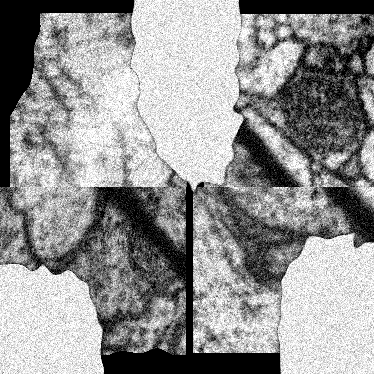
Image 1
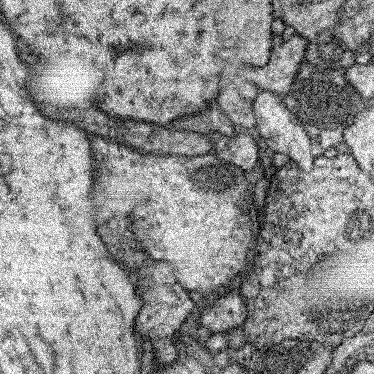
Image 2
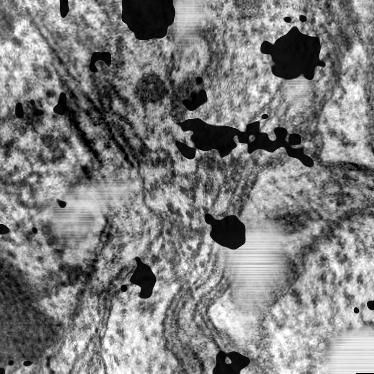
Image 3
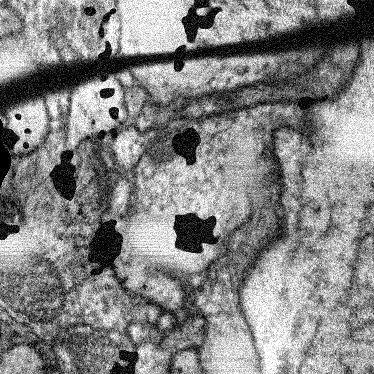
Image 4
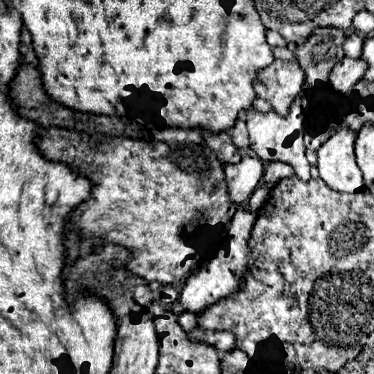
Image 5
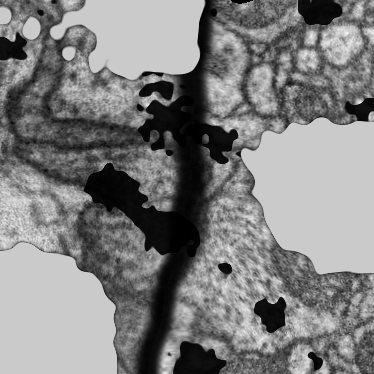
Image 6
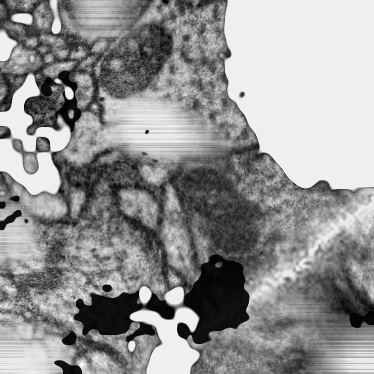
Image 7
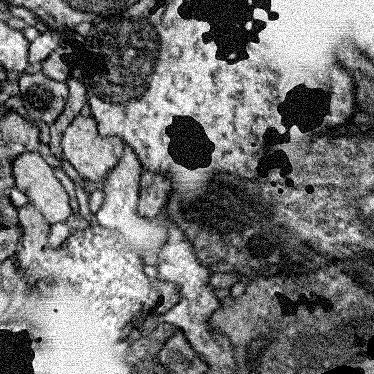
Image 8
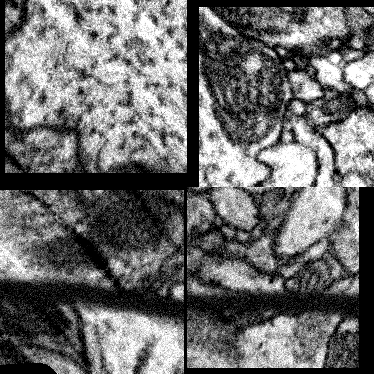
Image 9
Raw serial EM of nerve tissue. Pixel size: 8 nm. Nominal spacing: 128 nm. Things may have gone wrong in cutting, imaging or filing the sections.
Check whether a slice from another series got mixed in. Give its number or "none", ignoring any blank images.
3

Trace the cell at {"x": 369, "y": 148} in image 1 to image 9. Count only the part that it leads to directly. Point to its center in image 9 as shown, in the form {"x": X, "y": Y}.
{"x": 322, "y": 200}

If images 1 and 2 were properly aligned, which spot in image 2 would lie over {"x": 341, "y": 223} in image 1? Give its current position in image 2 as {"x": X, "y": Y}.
{"x": 122, "y": 73}

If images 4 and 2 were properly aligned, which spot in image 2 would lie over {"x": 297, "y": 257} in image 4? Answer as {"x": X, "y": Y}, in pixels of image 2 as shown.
{"x": 72, "y": 270}

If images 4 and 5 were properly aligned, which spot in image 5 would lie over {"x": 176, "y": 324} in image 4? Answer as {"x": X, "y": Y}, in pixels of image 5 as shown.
{"x": 187, "y": 332}

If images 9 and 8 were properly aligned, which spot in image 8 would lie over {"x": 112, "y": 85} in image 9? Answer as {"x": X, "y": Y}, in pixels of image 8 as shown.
{"x": 254, "y": 104}

